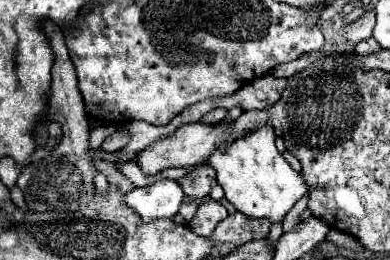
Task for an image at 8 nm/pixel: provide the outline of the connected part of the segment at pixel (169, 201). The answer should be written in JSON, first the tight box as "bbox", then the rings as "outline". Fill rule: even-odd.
{"bbox":[123,179,183,223],"outline":[[[161,179],[151,187],[135,187],[125,193],[123,201],[141,217],[143,223],[149,223],[155,219],[173,217],[183,203],[183,191],[177,181]]]}

